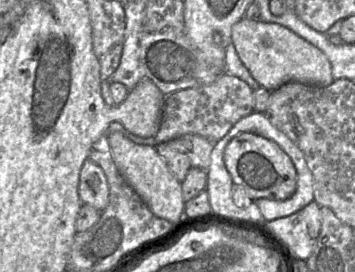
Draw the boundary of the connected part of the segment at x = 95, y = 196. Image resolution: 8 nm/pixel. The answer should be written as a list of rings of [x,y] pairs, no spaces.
[[[87,158],[79,176],[78,193],[82,204],[88,204],[102,212],[109,203],[109,187],[106,176],[95,162]]]

